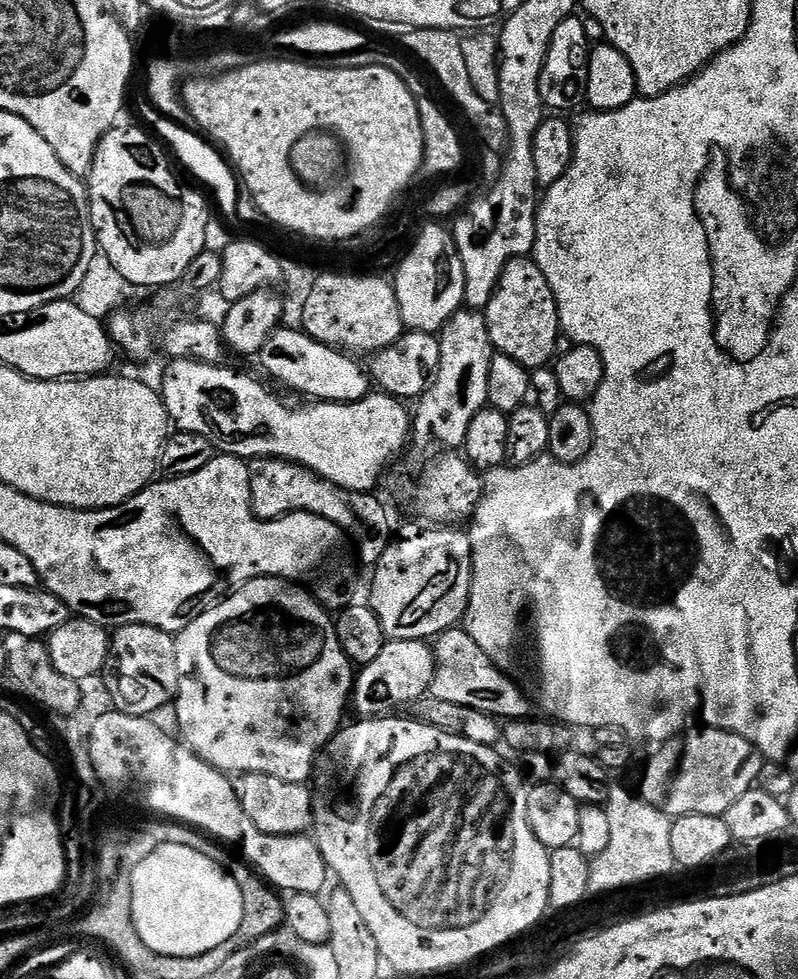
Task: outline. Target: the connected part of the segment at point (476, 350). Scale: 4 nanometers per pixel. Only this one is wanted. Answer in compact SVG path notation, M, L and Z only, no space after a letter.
M461 310L449 318L438 333L440 357L438 370L430 387L415 401L414 419L410 424L410 440L428 452L437 444L440 450L460 450L466 442L466 430L474 414L488 403L490 362L494 349L490 342L488 323L480 310Z

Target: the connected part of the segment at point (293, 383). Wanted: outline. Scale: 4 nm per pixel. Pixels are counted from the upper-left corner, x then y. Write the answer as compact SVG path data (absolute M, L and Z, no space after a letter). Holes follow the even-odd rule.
M281 326L264 343L258 357L258 363L280 384L301 392L304 398L316 402L349 404L358 402L370 391L370 376L360 369L359 359L345 354L331 344L318 342L299 327ZM369 384L369 385L368 385Z

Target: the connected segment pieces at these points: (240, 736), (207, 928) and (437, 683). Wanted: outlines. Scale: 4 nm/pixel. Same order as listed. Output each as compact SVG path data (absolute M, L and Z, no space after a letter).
M260 576L257 580L248 580L223 600L207 608L203 614L190 622L190 626L175 633L174 639L178 654L178 694L174 701L174 709L176 708L176 724L180 727L179 735L183 743L187 744L201 760L205 760L210 766L225 774L253 772L282 778L282 782L308 784L314 776L312 767L316 764L316 755L319 752L321 755L340 731L344 707L347 704L349 707L350 697L354 692L354 665L342 650L333 617L324 605L308 591L307 587L290 580L281 580L279 576Z
M162 842L150 858L142 858L132 871L132 913L134 926L150 950L163 956L197 956L214 950L214 946L222 946L222 942L238 934L244 921L244 903L238 882L209 856L198 854L188 844Z
M463 627L447 628L434 640L436 669L430 689L433 700L455 702L457 706L470 706L470 710L482 710L482 714L495 716L501 722L522 720L533 715L528 696L508 677L509 673L496 664L474 642L474 638Z

